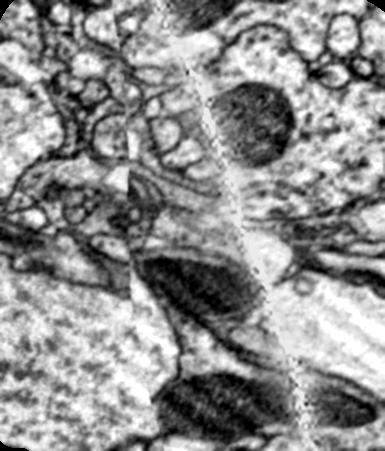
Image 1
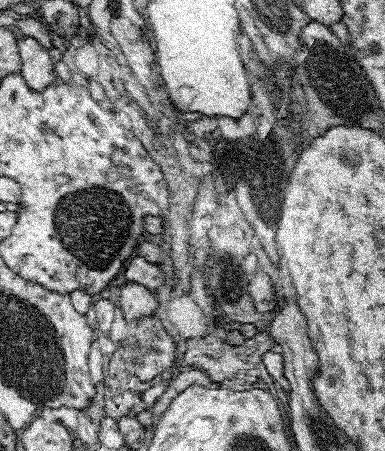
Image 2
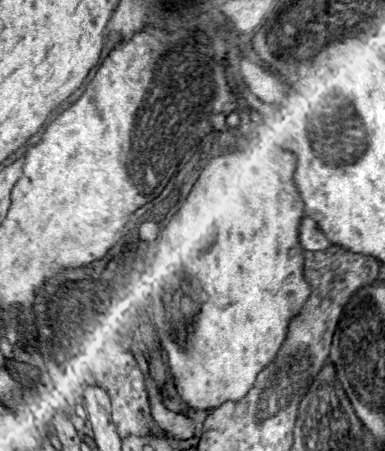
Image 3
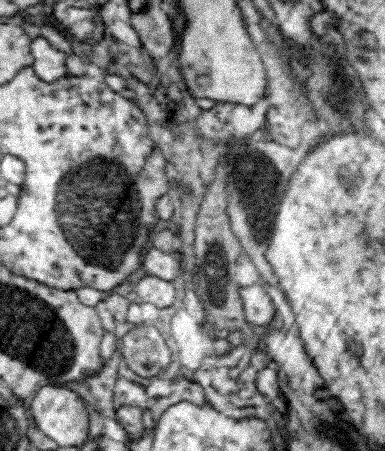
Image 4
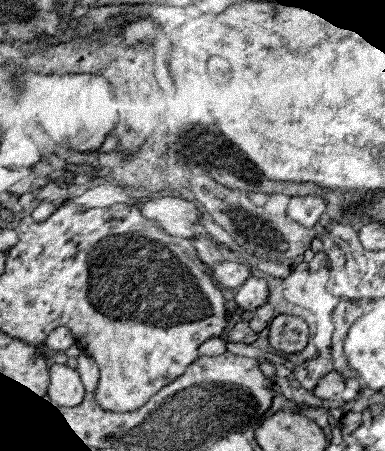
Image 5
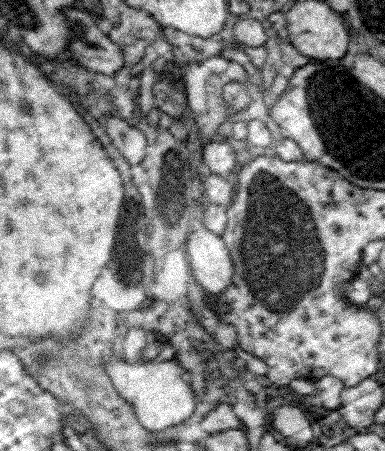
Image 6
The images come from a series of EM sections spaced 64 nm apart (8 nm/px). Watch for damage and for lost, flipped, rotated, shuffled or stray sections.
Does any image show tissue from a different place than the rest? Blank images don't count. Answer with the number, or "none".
3

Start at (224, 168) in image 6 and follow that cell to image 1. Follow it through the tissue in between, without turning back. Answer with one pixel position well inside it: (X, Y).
(166, 132)

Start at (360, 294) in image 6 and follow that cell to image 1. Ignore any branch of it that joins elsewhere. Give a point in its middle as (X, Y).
(333, 76)

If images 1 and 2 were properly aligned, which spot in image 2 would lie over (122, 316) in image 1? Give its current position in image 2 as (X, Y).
(296, 233)

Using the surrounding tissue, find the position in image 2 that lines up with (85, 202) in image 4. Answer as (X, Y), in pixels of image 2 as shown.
(83, 215)

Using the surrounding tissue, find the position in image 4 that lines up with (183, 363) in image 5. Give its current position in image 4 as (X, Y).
(64, 284)

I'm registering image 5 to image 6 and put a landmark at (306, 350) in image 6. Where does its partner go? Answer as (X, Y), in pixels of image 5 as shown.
(37, 261)

